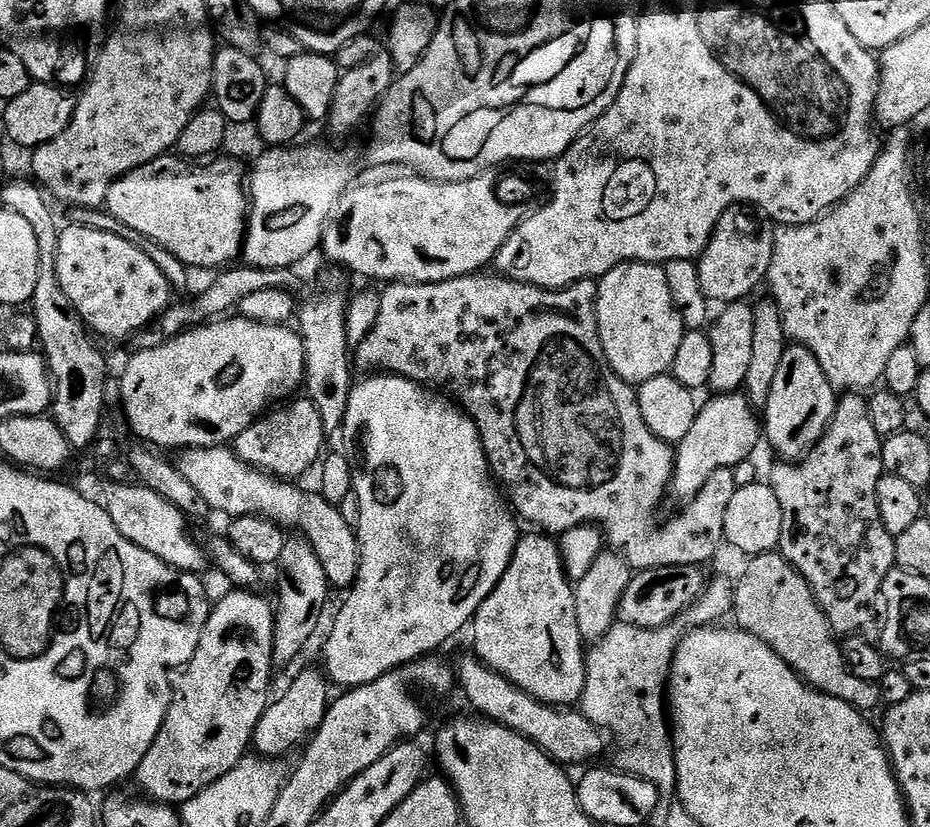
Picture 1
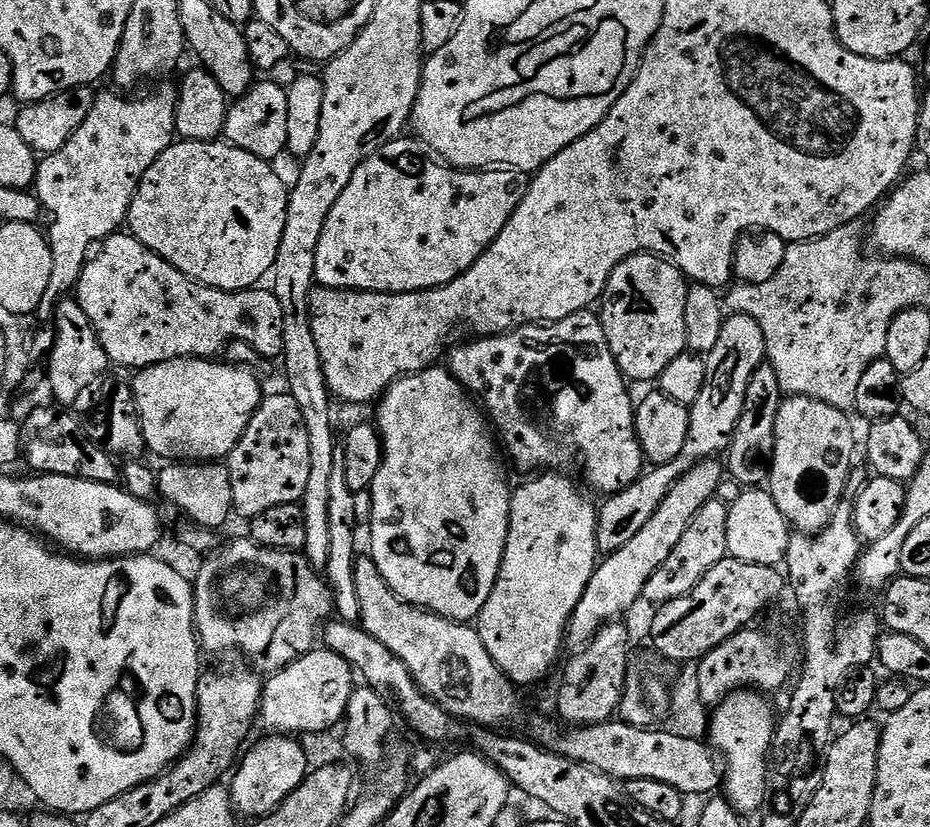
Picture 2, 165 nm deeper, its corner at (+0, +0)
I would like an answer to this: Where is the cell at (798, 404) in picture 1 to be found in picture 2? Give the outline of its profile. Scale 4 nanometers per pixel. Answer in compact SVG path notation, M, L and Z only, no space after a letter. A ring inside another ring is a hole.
M788 396L781 402L766 490L797 533L815 534L823 530L845 499L844 491L850 488L856 436L848 415L847 411L810 396Z

